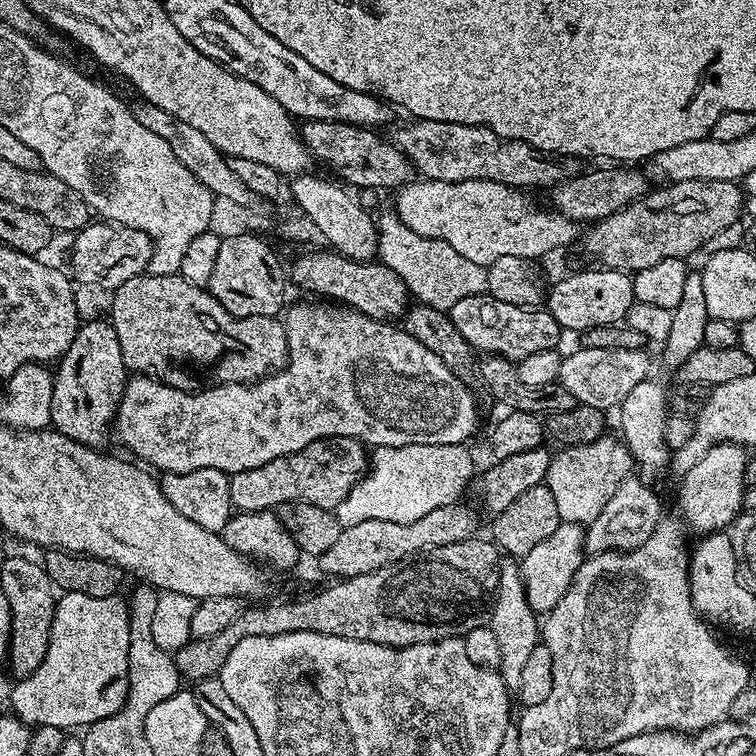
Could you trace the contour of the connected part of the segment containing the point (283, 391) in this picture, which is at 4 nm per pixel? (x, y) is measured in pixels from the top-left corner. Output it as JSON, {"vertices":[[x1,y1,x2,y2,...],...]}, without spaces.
{"vertices":[[325,303,325,308,319,308,316,304,296,304,292,309,289,307,283,313,284,329,286,330,286,342,288,343,288,363,278,372,271,376,264,376,260,380,253,380,246,384,212,384,204,386,201,392,188,392,184,388,175,388,156,377,147,374,136,374,125,383,124,393,120,399,120,405,116,411,114,421,114,436,121,440,137,461,151,466,153,469,160,468,165,472,189,472,199,468,210,470,222,470,229,474,242,470,254,470,254,466,266,466,266,462,274,462,274,458,282,458,286,454,294,454,302,450,302,446,310,446,310,442,329,440,335,436,354,438,365,446,379,446,381,448,397,448,398,446,414,446,415,444,464,444,476,432,476,400,472,397,469,385,453,374,418,338,404,331,403,327,392,322,375,320,366,314,356,312,354,308,337,306,335,303]]}

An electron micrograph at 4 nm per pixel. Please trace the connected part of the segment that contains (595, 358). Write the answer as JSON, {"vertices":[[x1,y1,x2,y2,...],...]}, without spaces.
{"vertices":[[583,346,577,349,577,352,563,357,558,379,559,383,566,386,566,390,570,390,570,394,574,394,577,404,601,410,619,409,630,390,650,376,647,351,594,350]]}

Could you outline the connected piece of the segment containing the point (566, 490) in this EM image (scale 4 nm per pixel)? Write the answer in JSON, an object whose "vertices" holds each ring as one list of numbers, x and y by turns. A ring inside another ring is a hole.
{"vertices":[[611,434,602,435,594,442,564,446,559,450,560,453,557,451,553,455,544,483,548,485,550,494,554,494,554,503,558,506,558,514,563,523,590,525,623,480,633,475,631,450,623,439,616,437,615,440]]}

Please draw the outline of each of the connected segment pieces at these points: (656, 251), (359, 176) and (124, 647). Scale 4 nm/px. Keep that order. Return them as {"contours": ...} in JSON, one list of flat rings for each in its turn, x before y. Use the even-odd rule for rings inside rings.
{"contours":[[[737,181,665,183,664,188,649,191,640,200,597,221,583,233,582,245,603,267,627,270,635,274,662,262,662,258,684,260,707,240,724,232,745,211,744,190]],[[305,120,299,125,300,139,308,147,313,161,329,164,345,185,356,188,392,188,399,190,414,179,412,163,391,139,383,140,379,131,333,120]],[[65,592,57,599,54,622,50,630,50,646,42,666,24,680,16,680,12,688,11,711,29,726,54,726,71,730,83,729,110,714,118,714,128,697,128,655,130,654,130,618,128,605,119,595,90,598,90,594]]]}

